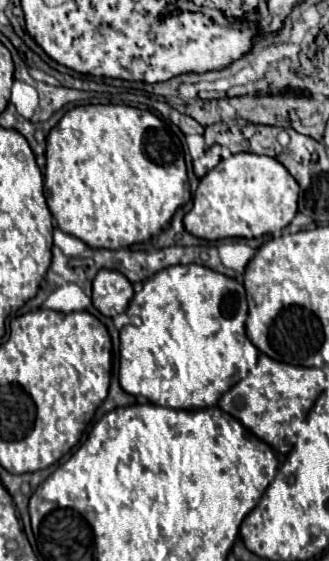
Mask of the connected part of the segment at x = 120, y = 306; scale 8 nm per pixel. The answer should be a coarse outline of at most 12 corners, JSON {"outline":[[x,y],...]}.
{"outline":[[119,271],[93,279],[93,305],[105,317],[123,313],[133,285]]}

